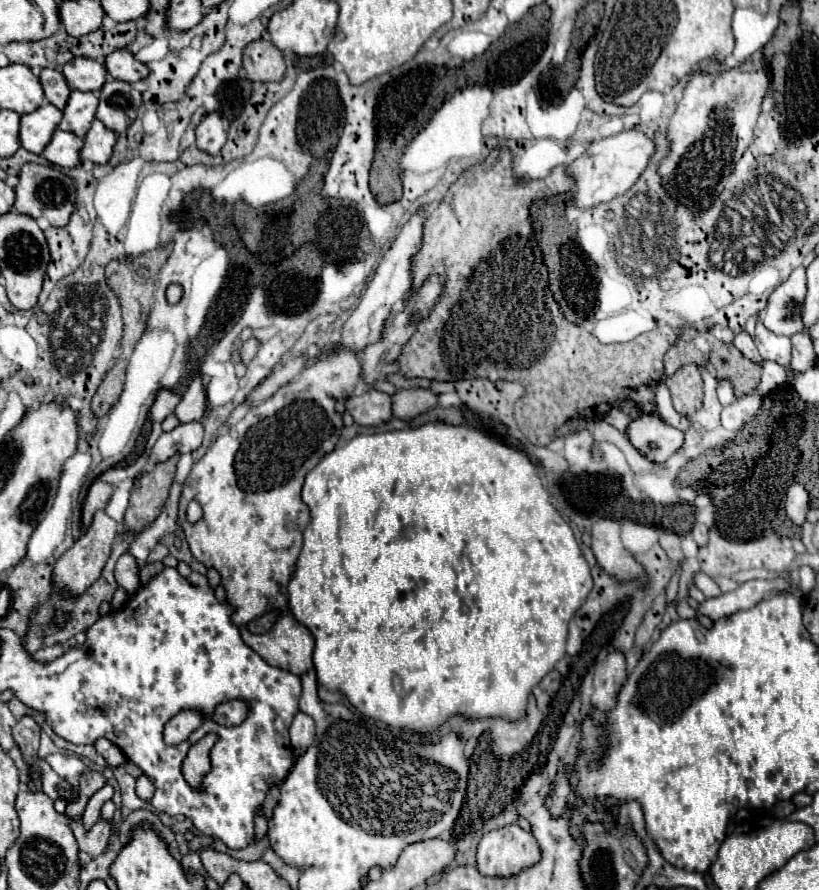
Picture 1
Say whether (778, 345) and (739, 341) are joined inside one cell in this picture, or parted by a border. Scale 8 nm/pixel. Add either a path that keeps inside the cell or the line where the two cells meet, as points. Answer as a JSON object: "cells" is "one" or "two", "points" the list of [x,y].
{"cells":"two","points":[[753,337],[757,349],[759,350],[761,357],[765,361]]}

